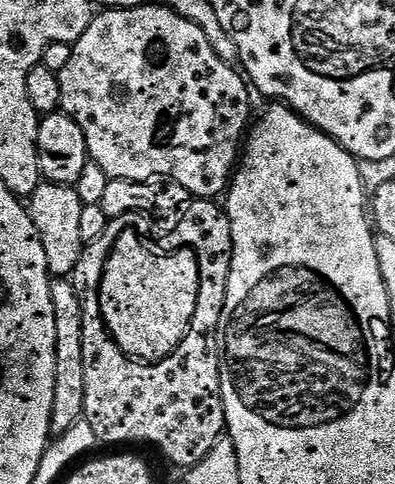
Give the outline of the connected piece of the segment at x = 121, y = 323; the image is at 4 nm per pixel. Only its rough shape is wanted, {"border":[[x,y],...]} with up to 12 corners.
{"border":[[133,213],[101,261],[99,314],[129,365],[167,363],[195,257],[149,265]]}

